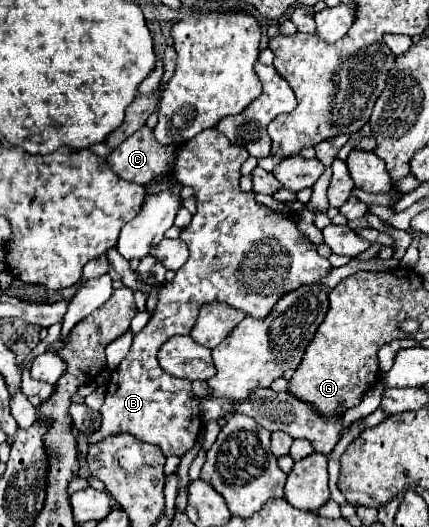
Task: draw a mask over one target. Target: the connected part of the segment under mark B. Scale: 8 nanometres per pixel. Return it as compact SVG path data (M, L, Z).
M206 129L188 143L184 143L178 153L176 153L176 163L174 163L174 177L190 185L196 195L196 213L192 215L192 221L188 227L180 231L180 241L188 245L188 261L176 271L172 281L166 281L160 291L158 291L158 307L154 317L148 321L148 325L132 339L132 347L128 355L122 359L118 369L112 373L108 389L106 389L106 399L100 409L102 413L102 425L96 433L88 437L88 443L96 445L102 439L118 433L130 433L136 439L144 443L158 445L166 457L176 455L182 457L188 449L194 447L198 441L200 429L202 429L202 419L200 419L200 399L192 393L192 387L188 381L166 375L162 367L158 365L156 353L158 349L174 335L188 335L196 323L198 311L204 303L220 301L228 303L240 311L244 311L250 317L262 319L266 317L274 303L286 293L292 291L300 285L306 283L322 283L322 277L330 271L330 261L326 257L320 257L316 251L316 245L298 231L298 225L284 217L282 213L276 213L268 209L266 205L256 203L254 193L244 193L240 191L240 167L248 159L248 151L244 147L232 145L226 135L222 135L218 129Z

